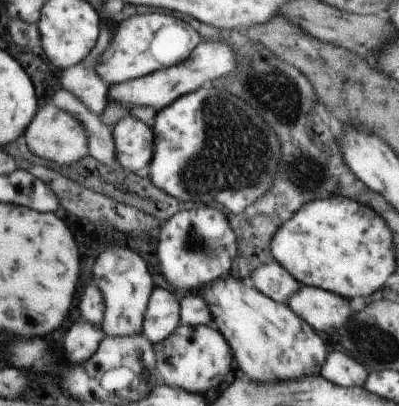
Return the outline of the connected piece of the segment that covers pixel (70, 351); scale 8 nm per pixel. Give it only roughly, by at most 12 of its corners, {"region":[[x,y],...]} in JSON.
{"region":[[76,321],[64,341],[68,361],[79,364],[105,338],[101,324]]}

